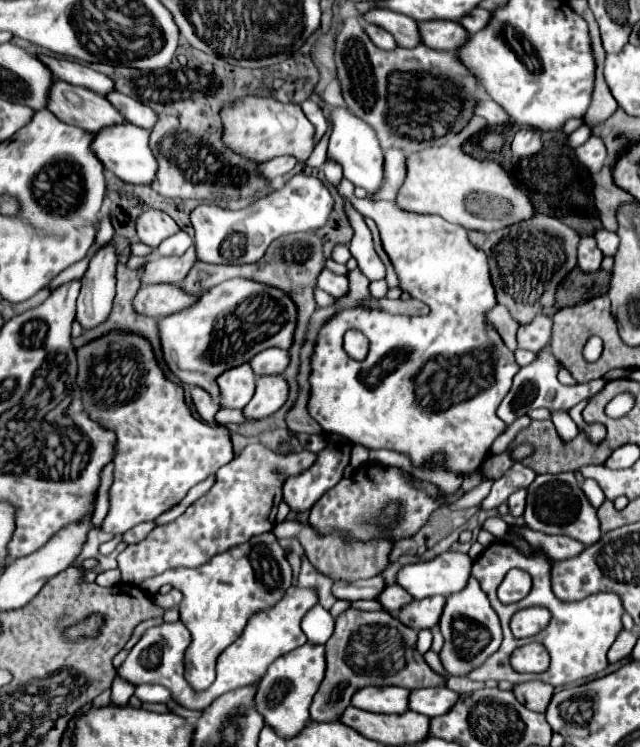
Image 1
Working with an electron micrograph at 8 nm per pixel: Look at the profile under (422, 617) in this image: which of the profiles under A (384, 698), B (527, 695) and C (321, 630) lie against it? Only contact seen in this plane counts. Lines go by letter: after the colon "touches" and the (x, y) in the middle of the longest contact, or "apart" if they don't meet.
A: apart
B: apart
C: apart

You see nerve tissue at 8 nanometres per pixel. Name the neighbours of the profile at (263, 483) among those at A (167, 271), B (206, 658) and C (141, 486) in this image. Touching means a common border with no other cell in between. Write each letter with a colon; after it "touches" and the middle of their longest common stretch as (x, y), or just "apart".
A: apart
B: touches (207, 560)
C: touches (224, 464)

